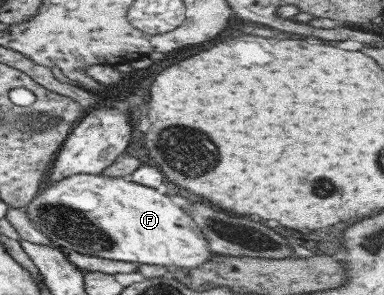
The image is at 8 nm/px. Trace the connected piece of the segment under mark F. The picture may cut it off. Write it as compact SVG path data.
M73 174L40 190L21 210L55 246L86 256L167 268L200 267L212 256L193 218L156 189L124 177Z

